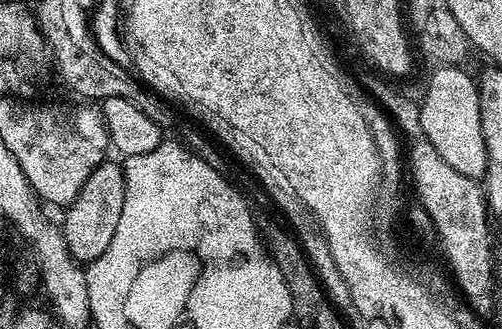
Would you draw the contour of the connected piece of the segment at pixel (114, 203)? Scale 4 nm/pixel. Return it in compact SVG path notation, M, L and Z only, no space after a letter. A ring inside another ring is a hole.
M106 161L100 163L83 183L77 200L64 208L65 223L63 230L69 251L74 259L82 265L88 265L98 259L111 245L111 237L119 226L119 217L123 217L123 197L125 196L125 168L120 162Z

